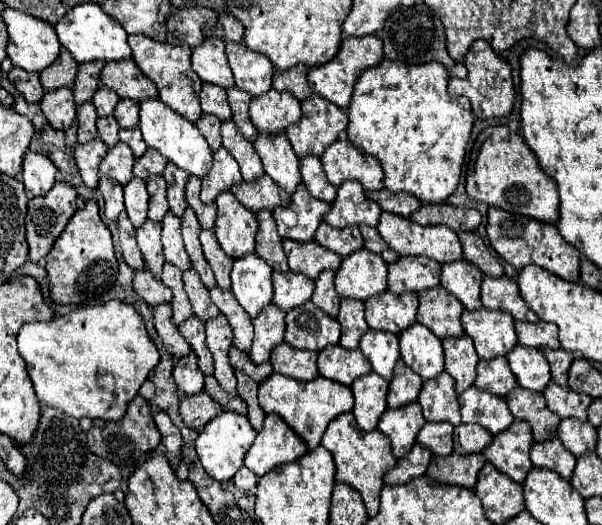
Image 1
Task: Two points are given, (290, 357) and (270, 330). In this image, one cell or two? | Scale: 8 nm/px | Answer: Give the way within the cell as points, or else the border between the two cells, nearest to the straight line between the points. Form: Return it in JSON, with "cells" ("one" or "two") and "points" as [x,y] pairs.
{"cells":"two","points":[[270,361],[270,356],[272,355],[274,348],[277,348],[280,344],[283,344],[285,341]]}

